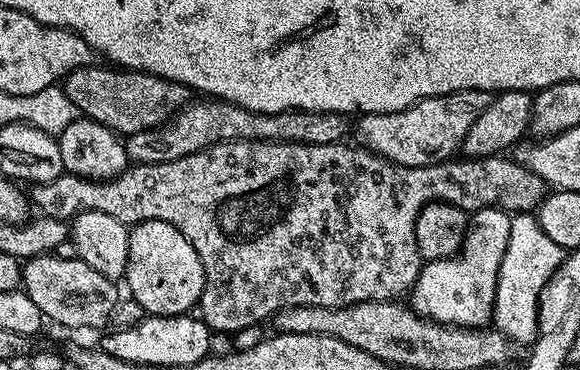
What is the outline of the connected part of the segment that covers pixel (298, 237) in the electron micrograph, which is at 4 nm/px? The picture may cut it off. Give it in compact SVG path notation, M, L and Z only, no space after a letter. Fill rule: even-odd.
M340 141L329 145L305 145L304 143L214 143L206 147L204 151L193 153L189 157L181 157L177 161L165 161L157 165L148 163L137 163L128 166L115 179L104 179L96 181L83 179L79 175L61 174L48 183L37 183L30 188L29 198L34 210L40 216L48 219L61 219L64 221L74 220L80 211L96 211L97 213L109 213L109 217L117 217L117 221L128 225L144 223L150 219L165 221L173 225L187 238L197 249L197 257L201 257L201 265L205 269L205 285L203 295L197 304L201 312L201 318L212 332L219 331L243 331L262 319L270 320L281 309L286 307L348 307L354 303L382 303L384 301L395 301L406 296L411 288L415 286L421 266L421 256L418 251L417 241L414 235L414 226L417 225L418 214L421 213L427 203L439 200L443 203L451 203L460 207L461 210L474 213L486 207L500 207L508 213L531 213L538 208L548 194L549 188L543 179L533 173L530 167L522 162L514 163L503 155L490 155L484 159L469 159L466 157L456 158L454 161L429 165L428 167L406 167L390 163L380 155L366 150L358 145L346 147L346 142Z

